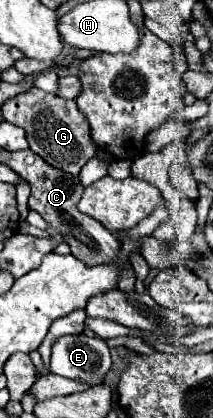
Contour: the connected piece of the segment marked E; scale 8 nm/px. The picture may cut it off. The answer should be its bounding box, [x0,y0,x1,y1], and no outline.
[49,333,111,385]

